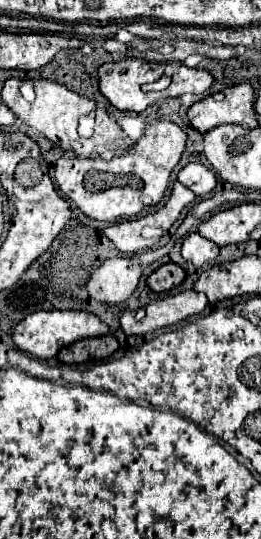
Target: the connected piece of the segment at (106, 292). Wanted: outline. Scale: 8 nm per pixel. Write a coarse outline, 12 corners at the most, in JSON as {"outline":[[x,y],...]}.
{"outline":[[166,251],[106,259],[90,277],[88,293],[122,303],[148,263]]}

